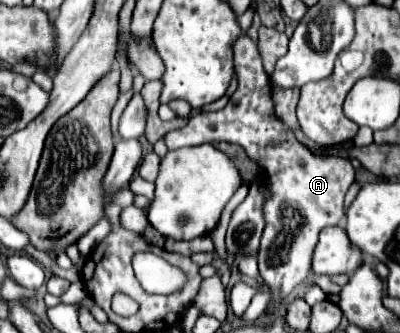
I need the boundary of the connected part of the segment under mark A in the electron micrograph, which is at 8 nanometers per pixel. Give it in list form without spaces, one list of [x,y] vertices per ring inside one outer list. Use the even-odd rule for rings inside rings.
[[[241,35],[233,51],[239,87],[231,95],[229,103],[221,111],[191,117],[183,129],[165,135],[165,145],[169,151],[175,151],[181,147],[227,141],[241,145],[247,155],[265,169],[265,183],[269,185],[271,197],[263,207],[267,225],[259,247],[259,275],[273,291],[269,307],[275,309],[283,297],[309,277],[311,255],[317,245],[319,231],[343,221],[343,199],[355,183],[355,169],[347,159],[313,157],[311,151],[293,137],[291,129],[275,117],[271,83],[263,69],[255,39]]]

